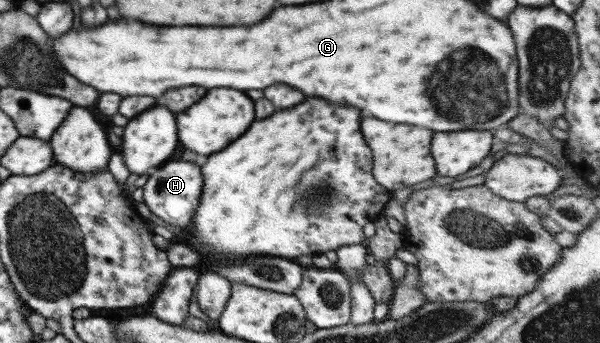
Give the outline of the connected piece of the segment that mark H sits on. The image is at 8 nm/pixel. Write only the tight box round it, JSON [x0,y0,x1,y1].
[140,160,202,227]

